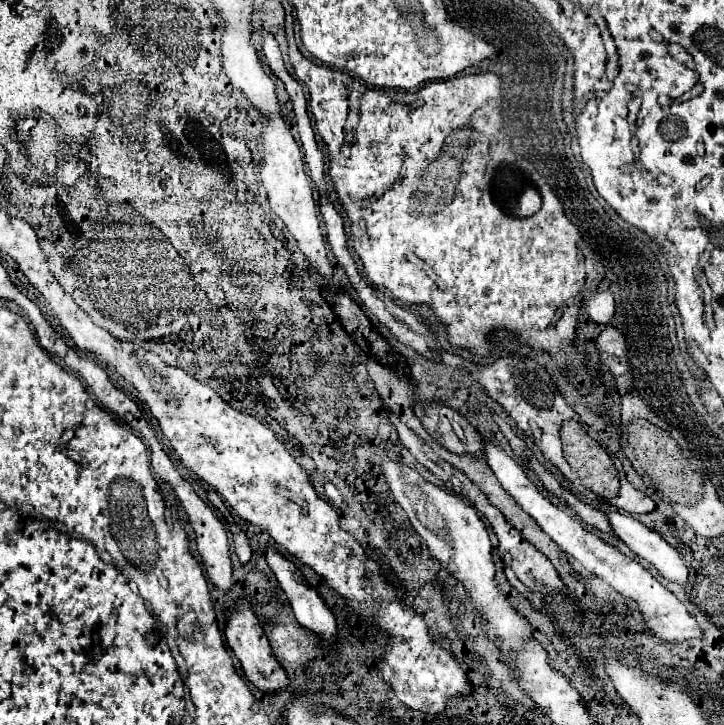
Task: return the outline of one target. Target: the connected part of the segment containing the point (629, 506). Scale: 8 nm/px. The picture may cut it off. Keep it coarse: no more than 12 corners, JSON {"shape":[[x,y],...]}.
{"shape":[[619,458],[617,496],[609,504],[627,514],[651,512],[655,508],[649,496],[625,480]]}

